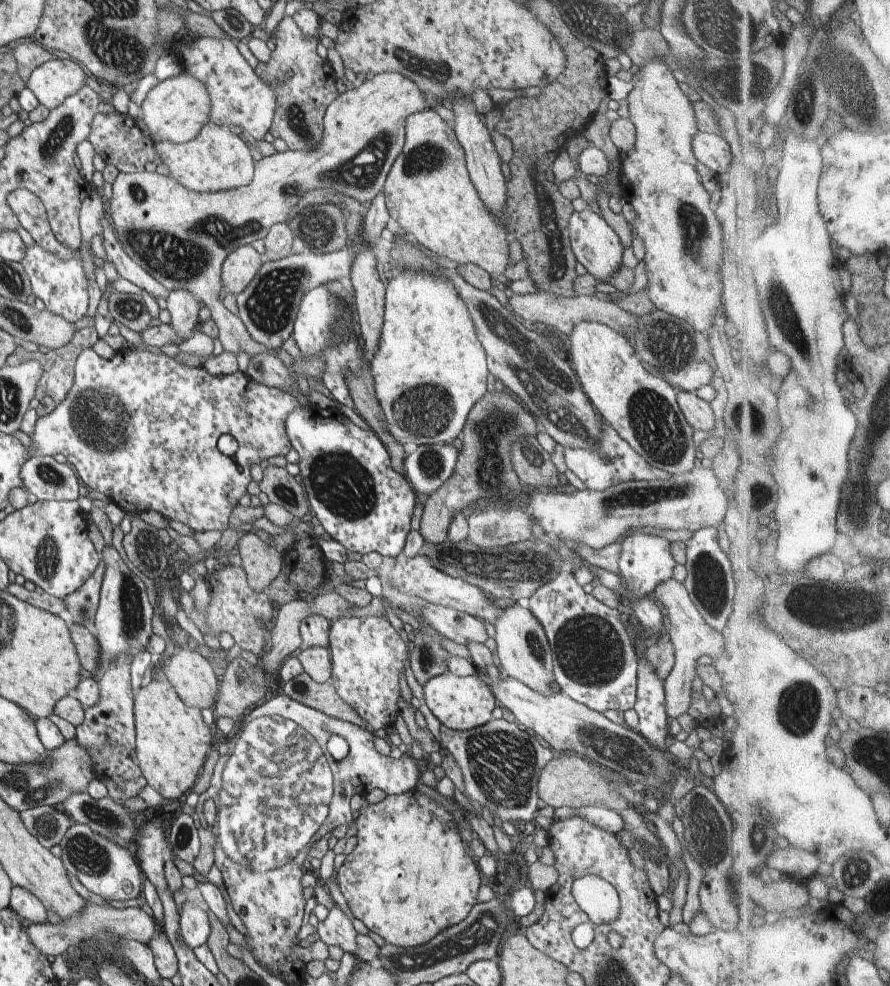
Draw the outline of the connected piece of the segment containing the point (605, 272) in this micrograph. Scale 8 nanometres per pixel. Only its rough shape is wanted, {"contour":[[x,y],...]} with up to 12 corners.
{"contour":[[590,208],[573,211],[573,253],[606,283],[622,266],[616,232]]}

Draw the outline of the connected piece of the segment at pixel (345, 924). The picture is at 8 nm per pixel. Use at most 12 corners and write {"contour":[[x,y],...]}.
{"contour":[[337,904],[317,932],[326,945],[356,955],[358,933]]}

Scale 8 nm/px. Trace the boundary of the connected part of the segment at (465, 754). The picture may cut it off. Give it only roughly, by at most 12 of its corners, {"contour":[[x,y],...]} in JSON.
{"contour":[[517,722],[440,727],[466,797],[534,821],[550,747]]}

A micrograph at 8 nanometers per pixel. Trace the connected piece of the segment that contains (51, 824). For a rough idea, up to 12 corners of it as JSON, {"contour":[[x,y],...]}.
{"contour":[[59,807],[20,813],[27,829],[47,849],[74,824]]}

